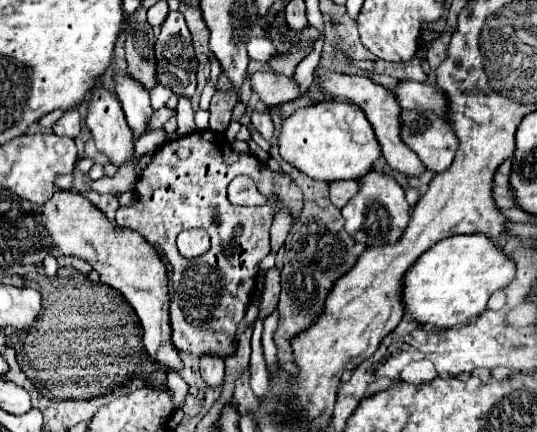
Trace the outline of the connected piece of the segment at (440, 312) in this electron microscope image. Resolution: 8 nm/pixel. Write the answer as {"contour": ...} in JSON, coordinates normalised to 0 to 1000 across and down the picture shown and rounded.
{"contour":[[[860,542],[860,546],[827,551],[823,560],[793,579],[793,588],[786,588],[786,597],[778,597],[778,606],[760,625],[752,644],[756,722],[764,722],[775,736],[775,745],[786,755],[801,750],[801,755],[838,759],[838,755],[872,750],[883,731],[901,722],[909,690],[924,671],[942,667],[957,648],[957,634],[961,634],[961,616],[950,588],[935,579],[927,560],[916,560],[905,542]]]}

